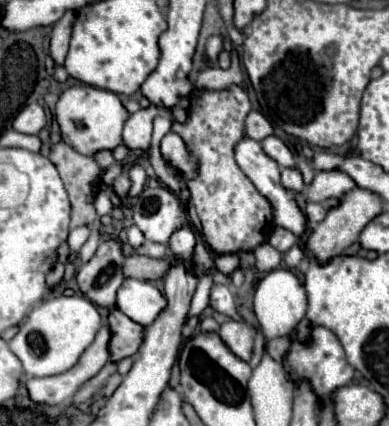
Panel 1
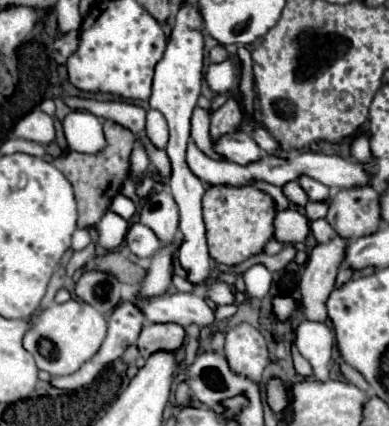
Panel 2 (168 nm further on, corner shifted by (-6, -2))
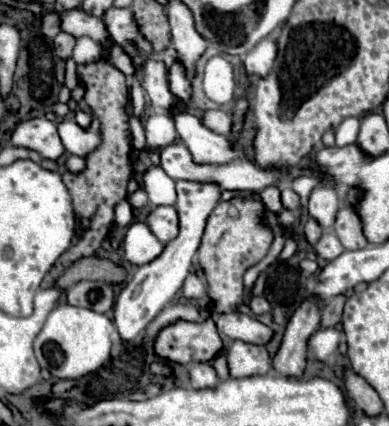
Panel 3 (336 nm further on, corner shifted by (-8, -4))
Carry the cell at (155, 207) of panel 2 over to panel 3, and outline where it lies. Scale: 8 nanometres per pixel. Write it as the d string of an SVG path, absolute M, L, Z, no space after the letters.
M156 206L148 214L146 224L162 244L168 244L178 236L178 214L174 206Z

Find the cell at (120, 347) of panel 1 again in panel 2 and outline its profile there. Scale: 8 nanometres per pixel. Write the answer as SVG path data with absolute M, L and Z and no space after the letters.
M150 324L144 326L140 338L138 338L138 350L144 358L152 356L154 352L176 352L184 344L184 328L178 324Z

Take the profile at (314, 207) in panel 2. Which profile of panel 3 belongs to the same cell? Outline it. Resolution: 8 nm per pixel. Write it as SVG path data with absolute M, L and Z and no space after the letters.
M308 218L306 226L304 226L304 234L306 234L306 240L308 240L310 244L314 244L314 242L316 242L316 240L322 236L322 230L324 230L324 228L320 228L320 224L316 224L316 220Z

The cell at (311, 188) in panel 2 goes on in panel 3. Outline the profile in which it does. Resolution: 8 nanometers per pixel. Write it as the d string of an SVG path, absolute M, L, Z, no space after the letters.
M316 186L310 194L308 212L312 218L316 218L324 228L330 228L336 220L336 212L340 208L338 192L332 186Z

